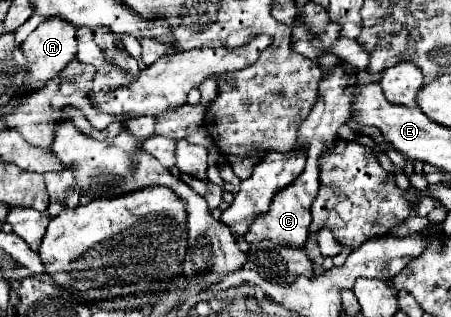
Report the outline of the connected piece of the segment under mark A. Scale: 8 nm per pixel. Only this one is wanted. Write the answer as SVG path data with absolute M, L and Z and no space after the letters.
M49 17L47 21L43 21L43 25L39 25L39 29L35 29L23 41L21 47L23 47L23 53L25 53L27 61L29 61L29 77L25 79L25 85L21 87L21 91L43 87L47 79L55 77L59 71L65 69L65 65L77 53L77 37L75 37L75 33L77 33L77 29L69 21L63 21L61 17Z

